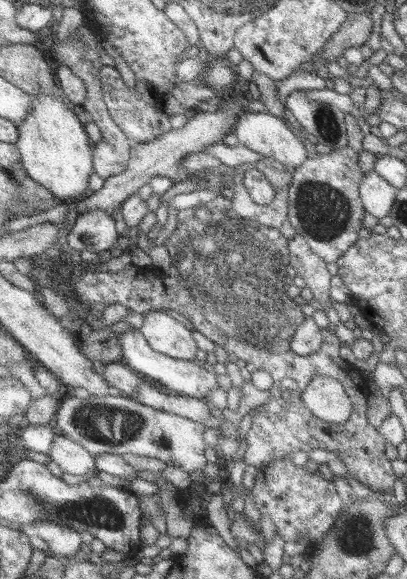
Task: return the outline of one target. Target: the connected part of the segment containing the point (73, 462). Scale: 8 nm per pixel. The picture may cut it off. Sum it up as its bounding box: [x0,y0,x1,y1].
[48,434,101,477]

